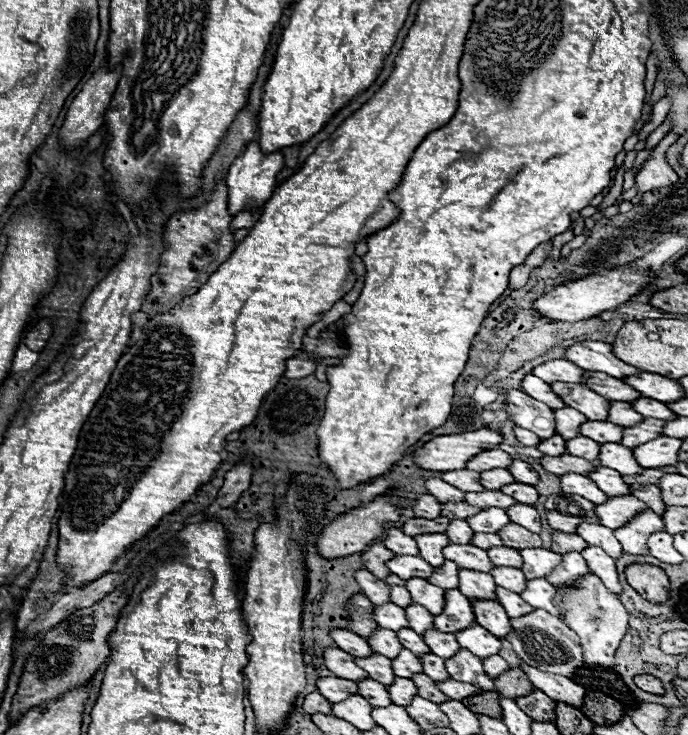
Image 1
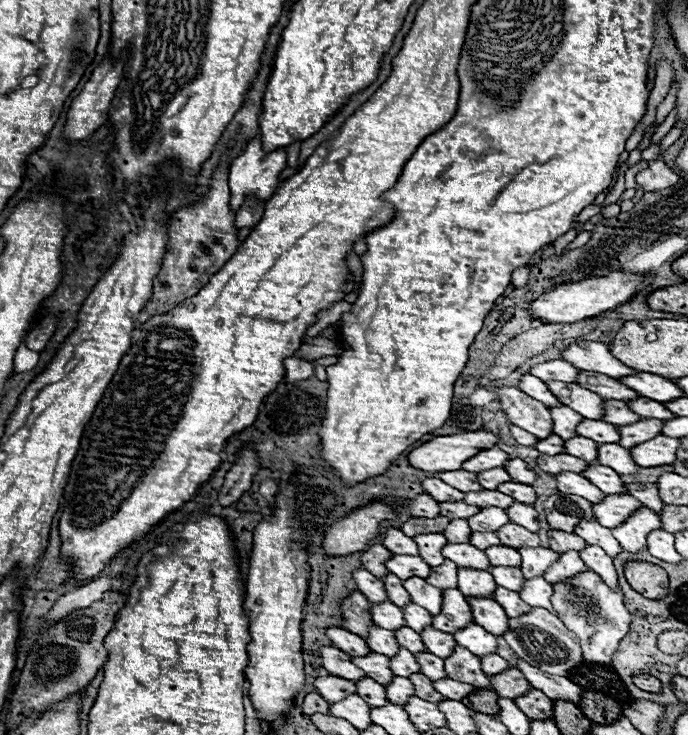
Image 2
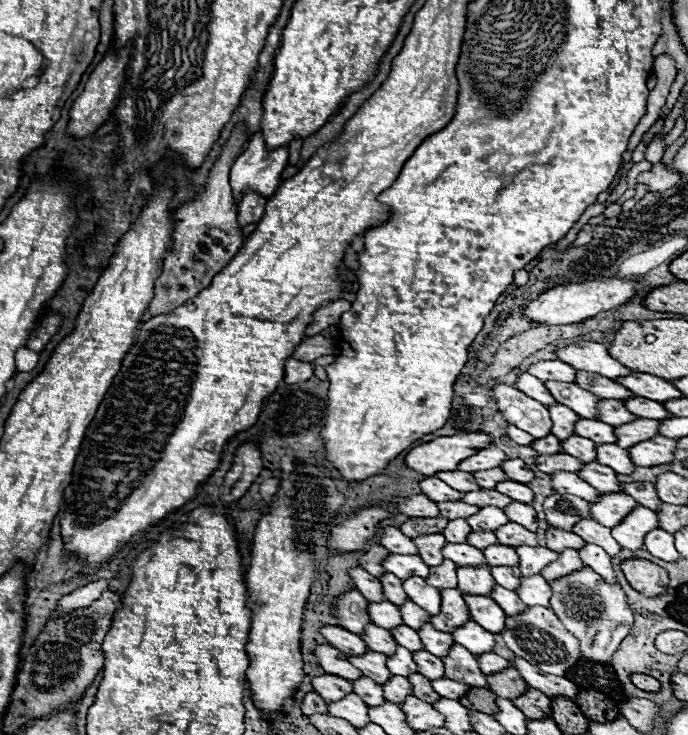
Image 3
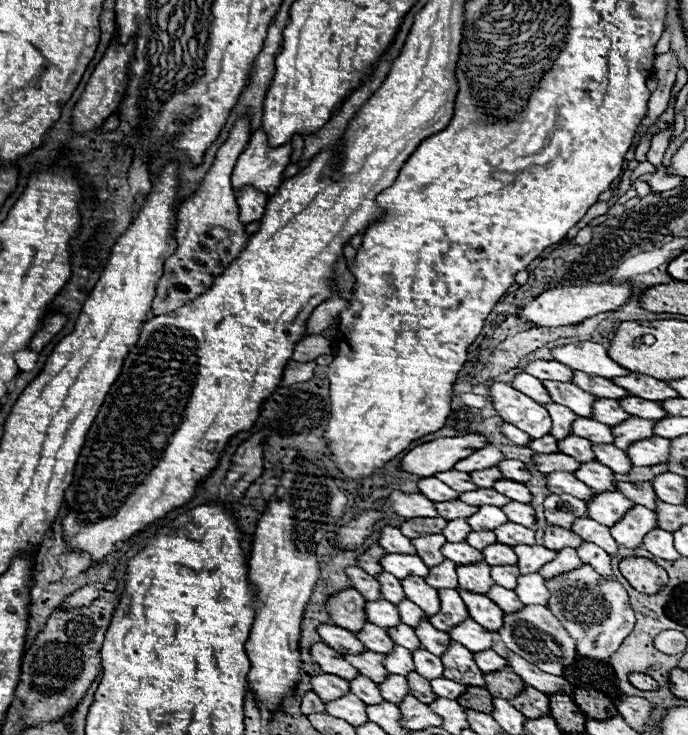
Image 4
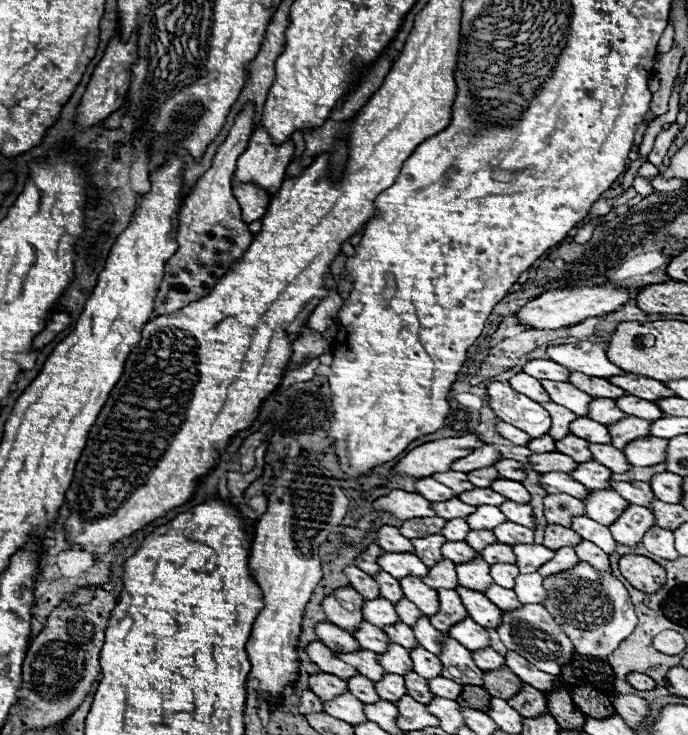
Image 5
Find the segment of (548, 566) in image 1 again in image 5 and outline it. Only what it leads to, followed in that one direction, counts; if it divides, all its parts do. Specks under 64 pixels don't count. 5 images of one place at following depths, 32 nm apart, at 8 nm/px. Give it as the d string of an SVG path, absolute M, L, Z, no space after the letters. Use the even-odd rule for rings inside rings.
M516 544L514 554L520 572L528 574L528 572L536 572L544 562L548 562L548 558L552 558L554 552L542 544Z

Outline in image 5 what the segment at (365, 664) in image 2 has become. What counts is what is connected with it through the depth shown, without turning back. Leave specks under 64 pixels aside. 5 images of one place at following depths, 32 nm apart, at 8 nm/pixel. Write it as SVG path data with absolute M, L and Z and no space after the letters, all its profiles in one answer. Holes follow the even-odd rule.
M356 650L356 652L340 652L336 654L342 662L356 668L358 674L370 678L372 682L378 682L384 676L382 666L378 666L378 654L372 650Z

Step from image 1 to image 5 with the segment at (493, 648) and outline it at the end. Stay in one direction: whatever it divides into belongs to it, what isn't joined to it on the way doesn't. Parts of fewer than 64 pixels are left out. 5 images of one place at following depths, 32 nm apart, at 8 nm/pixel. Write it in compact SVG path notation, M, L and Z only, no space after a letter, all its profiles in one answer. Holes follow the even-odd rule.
M464 618L464 622L458 622L448 630L452 638L456 638L462 646L468 650L480 650L480 646L488 646L488 632L484 626L472 622L472 618Z

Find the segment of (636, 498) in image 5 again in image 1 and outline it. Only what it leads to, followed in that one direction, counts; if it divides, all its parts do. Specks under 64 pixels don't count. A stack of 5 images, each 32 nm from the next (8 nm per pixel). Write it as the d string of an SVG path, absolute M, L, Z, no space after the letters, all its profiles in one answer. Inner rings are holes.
M632 484L630 494L636 496L638 500L642 500L652 512L656 512L656 514L664 512L664 502L660 498L658 486L654 486L654 484Z

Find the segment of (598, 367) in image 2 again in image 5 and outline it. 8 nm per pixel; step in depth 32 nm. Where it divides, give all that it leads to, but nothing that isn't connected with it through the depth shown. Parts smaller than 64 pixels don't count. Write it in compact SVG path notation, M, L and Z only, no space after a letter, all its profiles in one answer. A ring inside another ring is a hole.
M578 342L578 344L560 344L546 348L546 354L552 362L568 368L570 372L582 372L594 378L610 378L616 374L626 374L618 366L608 362L602 346L594 342Z

